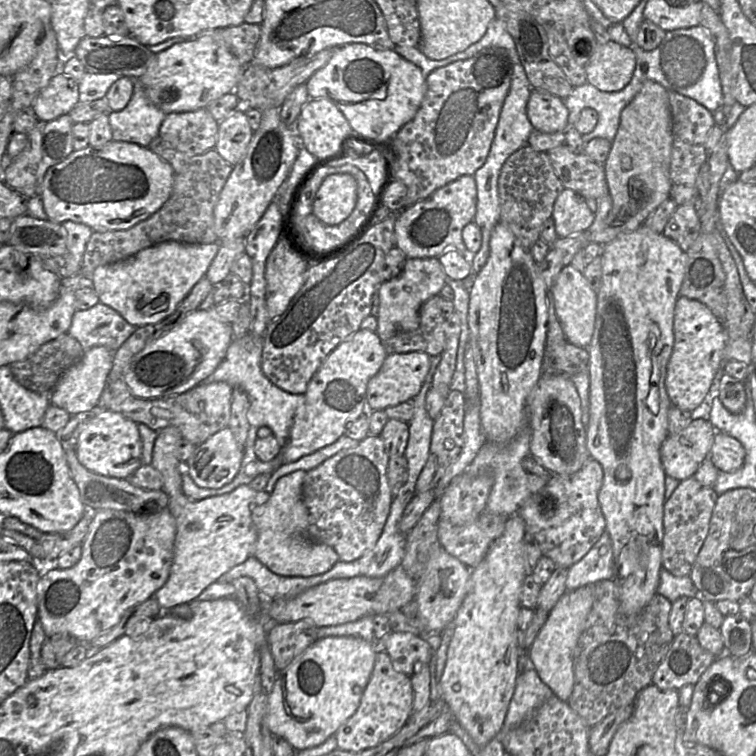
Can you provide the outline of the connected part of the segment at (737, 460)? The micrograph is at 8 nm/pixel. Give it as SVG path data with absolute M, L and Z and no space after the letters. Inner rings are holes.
M716 432L709 457L719 471L731 473L743 465L745 449L732 436L723 432Z

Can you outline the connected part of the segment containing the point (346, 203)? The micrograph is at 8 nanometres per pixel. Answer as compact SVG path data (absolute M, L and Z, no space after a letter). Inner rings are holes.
M343 172L328 175L316 192L313 214L324 224L340 224L354 210L357 190L357 181L351 174Z

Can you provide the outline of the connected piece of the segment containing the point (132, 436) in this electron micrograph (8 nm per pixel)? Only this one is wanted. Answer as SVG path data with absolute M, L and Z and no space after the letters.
M99 409L81 417L75 431L74 448L80 464L102 476L126 479L143 465L138 424L108 409Z

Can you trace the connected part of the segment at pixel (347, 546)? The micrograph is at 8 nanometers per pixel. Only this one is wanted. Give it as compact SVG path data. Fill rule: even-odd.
M369 434L356 447L338 452L306 473L303 501L309 514L308 536L332 547L341 561L362 557L374 547L383 531L393 499L387 478L388 460L381 437Z

